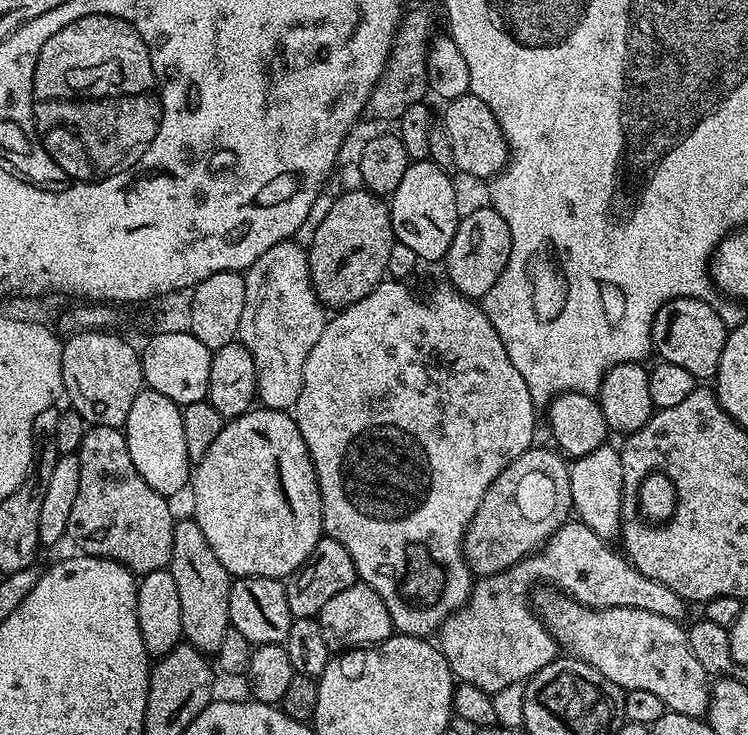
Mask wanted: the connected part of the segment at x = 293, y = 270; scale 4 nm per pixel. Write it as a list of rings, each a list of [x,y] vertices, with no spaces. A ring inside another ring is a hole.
[[[295,239],[284,240],[281,244],[270,246],[266,254],[259,256],[246,269],[244,285],[246,306],[242,306],[238,340],[246,346],[246,350],[250,350],[250,358],[254,358],[256,400],[266,408],[295,409],[298,394],[302,394],[302,370],[306,366],[306,358],[310,358],[310,350],[314,350],[314,342],[318,342],[326,323],[326,309],[316,296],[310,278],[306,248],[296,243]]]

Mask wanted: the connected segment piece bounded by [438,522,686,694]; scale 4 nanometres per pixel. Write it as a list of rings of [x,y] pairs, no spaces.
[[[569,522],[543,548],[524,557],[507,572],[479,577],[472,585],[468,601],[446,617],[438,629],[438,647],[453,677],[461,684],[495,694],[527,681],[542,666],[557,659],[557,642],[530,607],[528,584],[524,580],[529,580],[532,586],[541,582],[558,586],[559,591],[588,608],[630,606],[662,614],[662,618],[685,619],[686,602],[678,593],[662,582],[646,578],[619,551],[616,553],[604,544],[605,537],[595,536],[585,524]]]

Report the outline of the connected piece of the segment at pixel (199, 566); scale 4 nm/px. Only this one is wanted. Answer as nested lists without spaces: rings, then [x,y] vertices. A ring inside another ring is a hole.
[[[195,518],[176,521],[170,571],[174,582],[178,582],[178,602],[182,602],[183,639],[193,644],[199,652],[216,653],[230,627],[228,623],[230,577],[222,562],[218,562],[214,550],[210,550],[210,542],[206,542],[206,534],[202,534]]]

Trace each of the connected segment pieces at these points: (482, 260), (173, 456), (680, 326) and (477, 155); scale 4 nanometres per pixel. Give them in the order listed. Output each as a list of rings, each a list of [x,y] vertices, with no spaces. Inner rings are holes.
[[[484,206],[473,212],[465,211],[456,228],[454,242],[450,242],[448,255],[442,261],[442,267],[448,271],[447,283],[468,299],[479,301],[490,290],[490,286],[502,278],[502,270],[506,270],[511,249],[510,226],[506,226],[506,218],[502,218],[498,210]]]
[[[145,387],[138,398],[134,398],[134,406],[130,406],[130,414],[122,429],[138,474],[142,474],[142,478],[146,478],[146,482],[158,490],[158,494],[167,497],[174,494],[174,490],[182,490],[182,486],[190,483],[190,461],[181,409],[181,405],[170,402],[166,394],[158,394],[158,390]]]
[[[674,298],[663,304],[654,314],[652,347],[660,360],[674,362],[674,366],[690,370],[690,374],[694,374],[697,381],[708,382],[716,375],[729,331],[709,301]]]
[[[474,95],[459,96],[447,101],[444,107],[444,121],[442,127],[450,138],[450,146],[454,150],[454,162],[459,171],[468,176],[477,176],[487,181],[504,170],[508,163],[510,149],[490,106],[482,102],[482,98]]]

